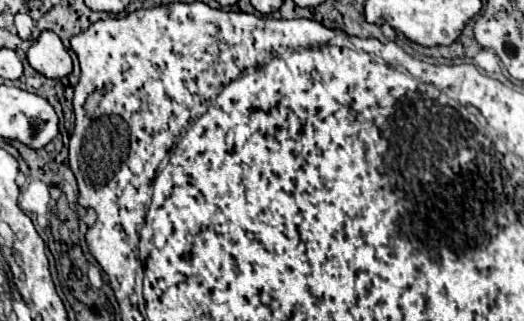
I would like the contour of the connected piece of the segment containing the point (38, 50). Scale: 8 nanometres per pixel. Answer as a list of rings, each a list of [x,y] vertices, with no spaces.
[[[42,32],[26,52],[26,58],[30,66],[46,78],[60,80],[72,74],[72,58],[54,32]]]

